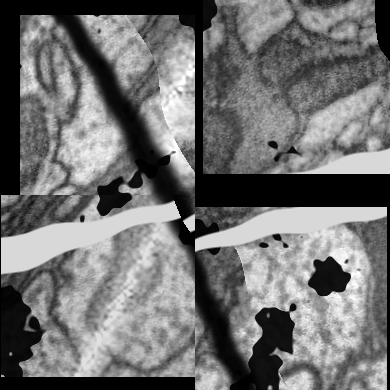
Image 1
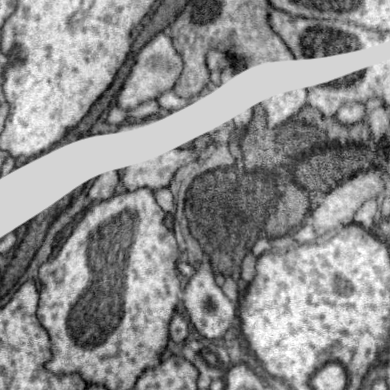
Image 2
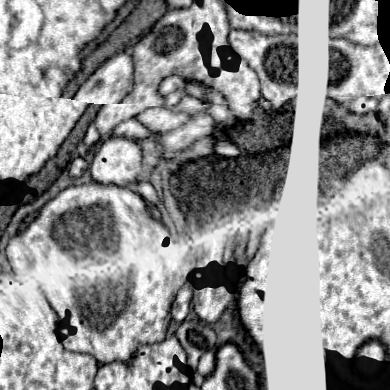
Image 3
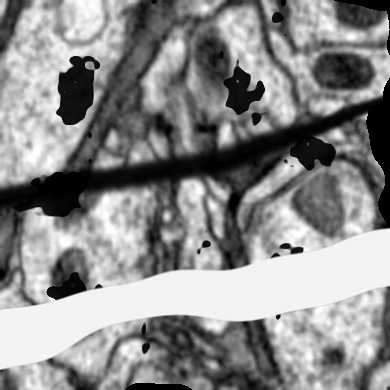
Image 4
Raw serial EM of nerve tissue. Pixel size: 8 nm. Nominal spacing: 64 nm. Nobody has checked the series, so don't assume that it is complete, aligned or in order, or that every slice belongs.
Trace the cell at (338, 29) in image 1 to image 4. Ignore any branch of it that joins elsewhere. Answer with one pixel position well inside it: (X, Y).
(329, 108)

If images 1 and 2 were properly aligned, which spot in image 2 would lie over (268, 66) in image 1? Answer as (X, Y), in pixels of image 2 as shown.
(286, 142)

